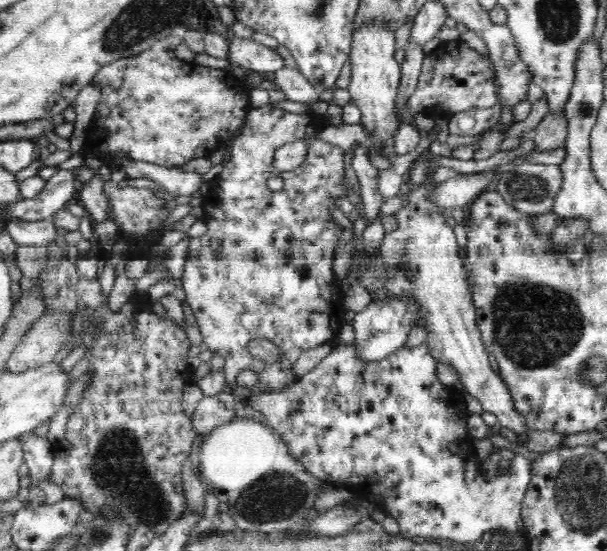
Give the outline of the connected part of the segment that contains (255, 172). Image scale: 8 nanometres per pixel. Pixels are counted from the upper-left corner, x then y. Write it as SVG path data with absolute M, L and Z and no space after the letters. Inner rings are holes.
M271 103L252 107L241 131L231 141L231 158L226 161L215 181L210 183L208 197L203 198L203 220L208 231L199 238L187 237L187 262L181 278L185 301L192 308L209 351L213 356L225 360L223 372L229 385L228 391L236 398L280 392L293 386L294 374L291 372L295 362L307 350L334 343L341 328L348 323L344 317L347 309L342 305L341 286L335 284L337 276L331 270L331 258L333 250L336 250L335 242L341 236L341 228L335 228L335 222L327 210L335 206L335 199L339 196L346 197L342 180L351 187L345 178L343 165L346 152L330 141L319 139L322 130L331 125L329 115L316 115L311 110L295 114L273 107ZM301 140L308 147L305 163L279 172L273 166L275 152L285 144ZM277 176L283 178L284 186L279 191L271 191L267 187L267 180ZM213 238L221 240L221 246L216 250L210 247ZM255 340L271 341L283 356L273 362L259 360L249 352L249 344ZM244 370L255 371L259 375L259 384L248 390L239 386L237 375Z

